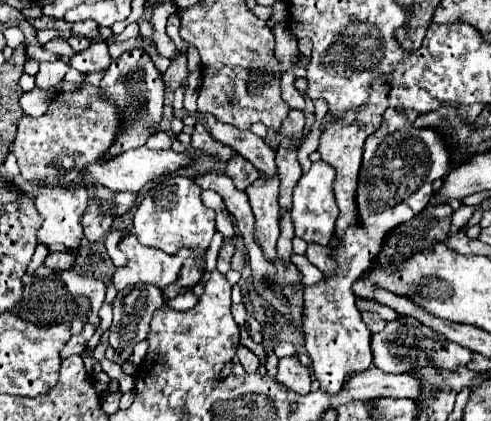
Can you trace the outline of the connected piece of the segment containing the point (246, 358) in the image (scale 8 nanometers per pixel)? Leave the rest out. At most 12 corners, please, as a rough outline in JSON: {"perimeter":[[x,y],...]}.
{"perimeter":[[238,347],[236,357],[246,373],[258,371],[260,359],[246,347]]}

